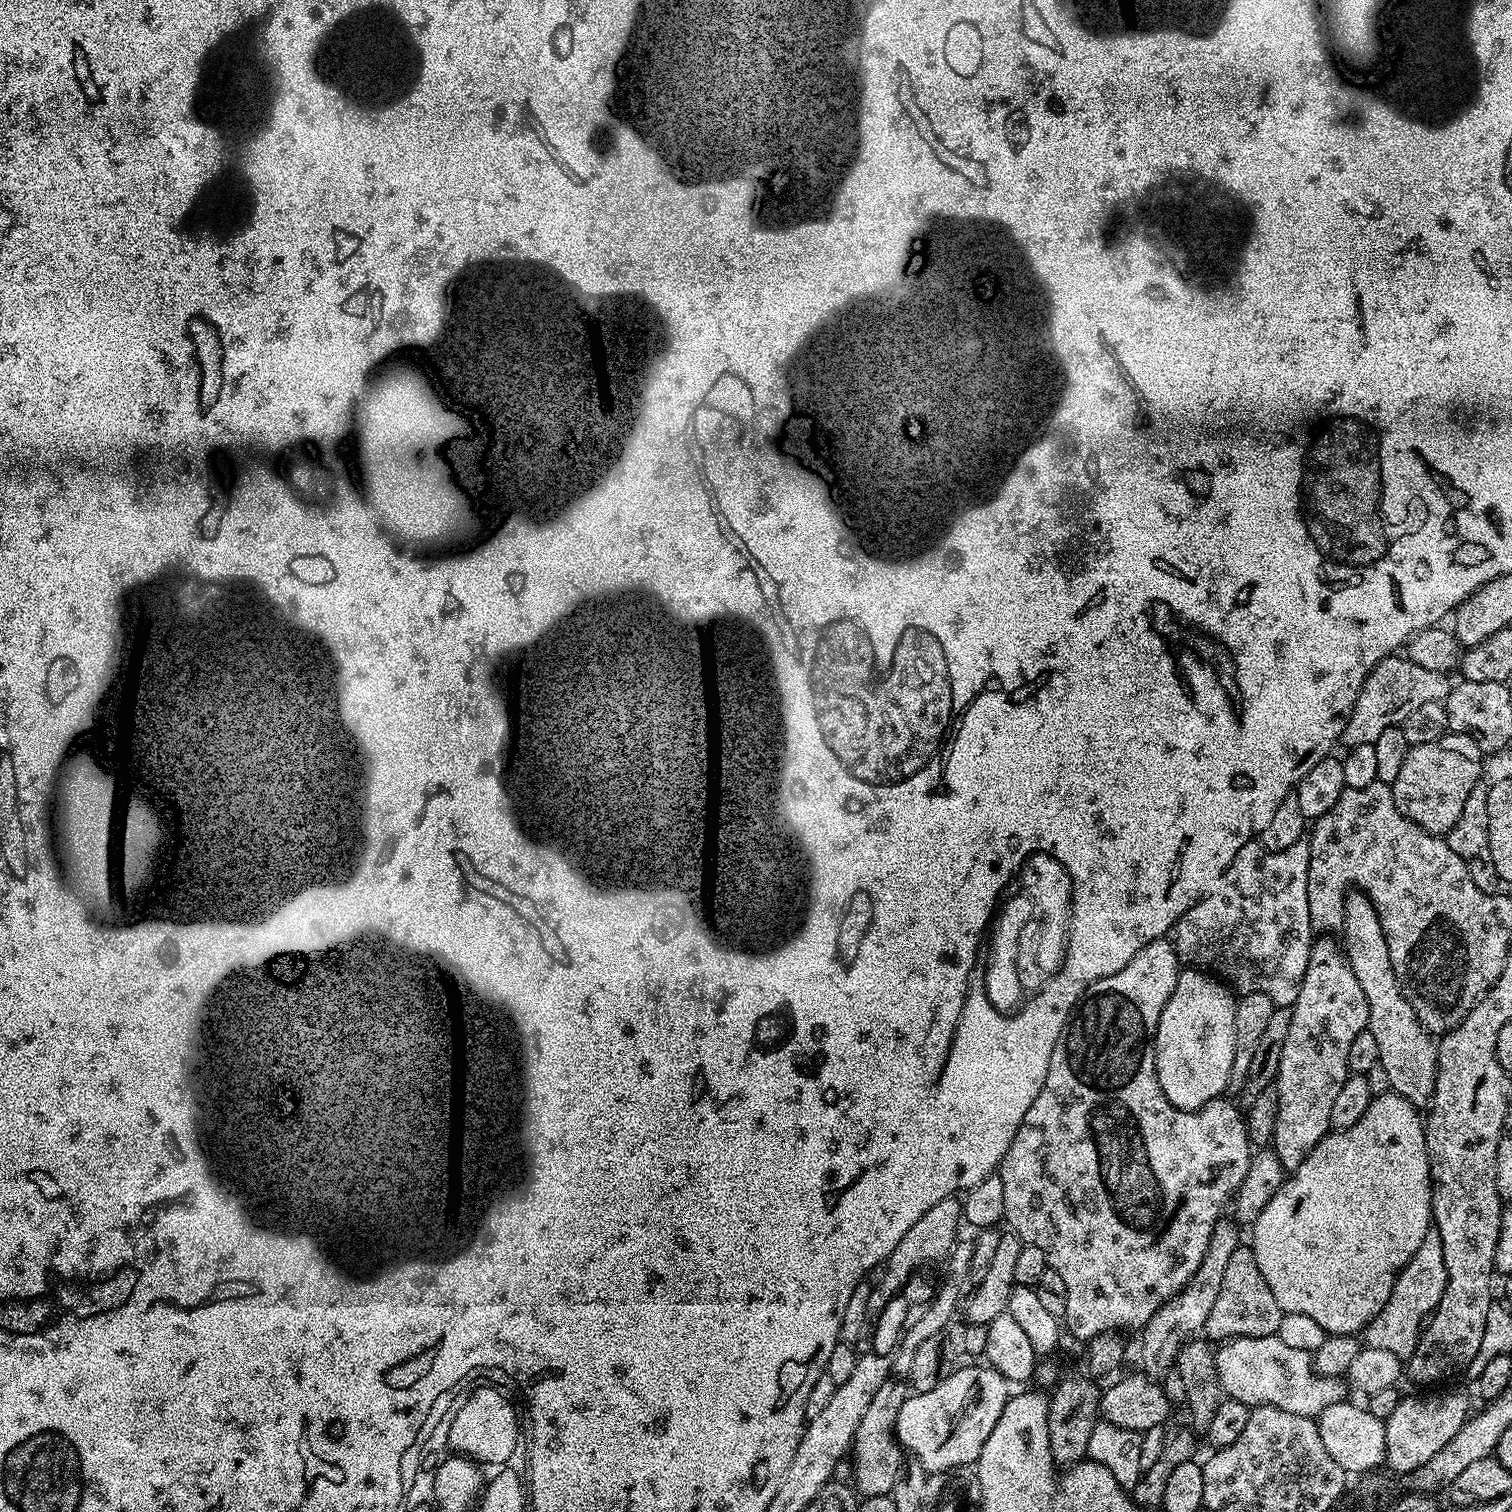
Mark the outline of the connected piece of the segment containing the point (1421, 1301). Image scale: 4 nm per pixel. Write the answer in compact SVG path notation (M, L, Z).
M1429 1230L1422 1246L1414 1250L1414 1258L1396 1276L1394 1290L1390 1290L1390 1298L1386 1298L1386 1306L1370 1321L1362 1333L1362 1340L1367 1347L1386 1350L1390 1354L1407 1358L1414 1354L1420 1341L1420 1333L1424 1331L1426 1321L1436 1311L1442 1298L1442 1290L1446 1290L1446 1262L1442 1262L1442 1242L1434 1230Z

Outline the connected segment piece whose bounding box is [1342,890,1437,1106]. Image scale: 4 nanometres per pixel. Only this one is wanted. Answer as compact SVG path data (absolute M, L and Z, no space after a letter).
M1359 890L1349 891L1343 897L1343 932L1342 951L1354 970L1354 978L1358 978L1358 986L1362 986L1362 992L1366 994L1366 1030L1374 1034L1374 1042L1378 1042L1378 1067L1386 1070L1389 1089L1395 1095L1417 1106L1427 1105L1434 1094L1437 1041L1433 1033L1426 1031L1422 1022L1418 1022L1418 1014L1414 1014L1414 1006L1410 1006L1398 982L1398 974L1394 974L1394 962L1390 962L1390 946L1386 946L1386 934L1382 934L1378 910Z

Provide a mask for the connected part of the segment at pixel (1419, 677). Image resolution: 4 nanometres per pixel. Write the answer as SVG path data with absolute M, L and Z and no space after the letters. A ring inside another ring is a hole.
M1393 654L1380 664L1377 664L1364 677L1364 687L1360 689L1358 698L1352 707L1352 713L1344 727L1343 743L1349 749L1363 744L1372 744L1382 734L1382 730L1403 725L1407 718L1418 706L1425 702L1443 702L1448 699L1450 691L1449 677L1443 672L1426 670L1403 655Z

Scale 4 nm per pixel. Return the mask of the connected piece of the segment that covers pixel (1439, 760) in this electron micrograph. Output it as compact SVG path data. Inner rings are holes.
M1452 734L1446 742L1411 745L1398 778L1394 778L1391 784L1398 810L1410 818L1410 822L1422 826L1422 830L1435 836L1444 836L1462 815L1462 806L1466 806L1470 790L1481 783L1480 759L1480 747L1469 736Z

